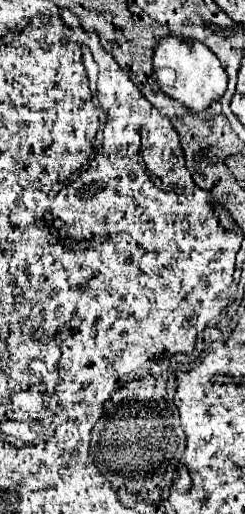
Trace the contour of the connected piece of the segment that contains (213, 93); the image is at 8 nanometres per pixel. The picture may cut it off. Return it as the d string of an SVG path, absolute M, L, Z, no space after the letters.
M166 37L158 43L154 51L154 71L158 69L172 69L176 73L176 81L172 87L158 81L158 87L170 95L172 99L180 101L190 113L202 113L206 111L214 101L218 101L226 93L228 75L218 61L218 57L200 41L194 39L178 39L178 37Z

